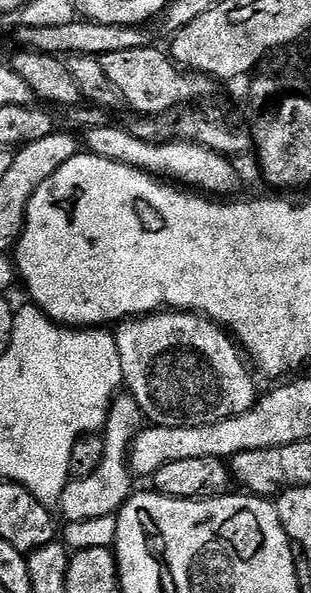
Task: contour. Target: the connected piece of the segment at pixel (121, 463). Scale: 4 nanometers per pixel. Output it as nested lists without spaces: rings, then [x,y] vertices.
[[[119,394],[116,395],[109,411],[107,414],[107,422],[105,427],[102,429],[101,435],[103,437],[103,441],[105,442],[105,458],[101,458],[101,466],[97,466],[97,470],[93,470],[93,474],[89,474],[85,478],[81,478],[80,480],[76,480],[74,478],[68,480],[67,485],[65,486],[65,490],[59,495],[59,499],[57,501],[58,511],[61,513],[63,511],[63,516],[67,520],[103,520],[108,516],[108,518],[114,517],[116,513],[118,513],[119,509],[122,508],[124,502],[126,502],[128,496],[132,495],[133,487],[131,488],[131,483],[133,483],[133,477],[131,474],[131,470],[129,467],[129,453],[131,450],[131,443],[135,441],[135,436],[140,432],[140,430],[144,427],[145,417],[142,412],[140,412],[139,407],[137,406],[137,402],[134,398],[132,398],[129,394]]]

